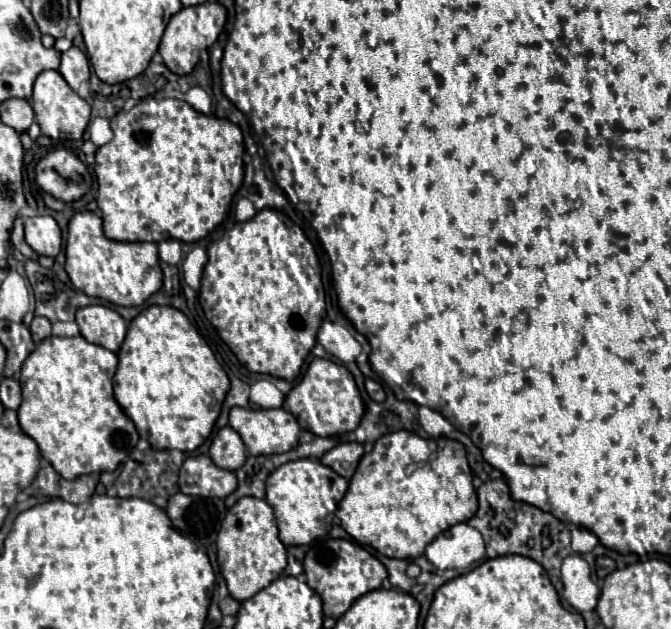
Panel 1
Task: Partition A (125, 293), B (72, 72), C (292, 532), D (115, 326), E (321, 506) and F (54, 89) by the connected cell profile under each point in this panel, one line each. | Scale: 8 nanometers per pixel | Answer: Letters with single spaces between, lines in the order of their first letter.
A
B
C E
D
F

